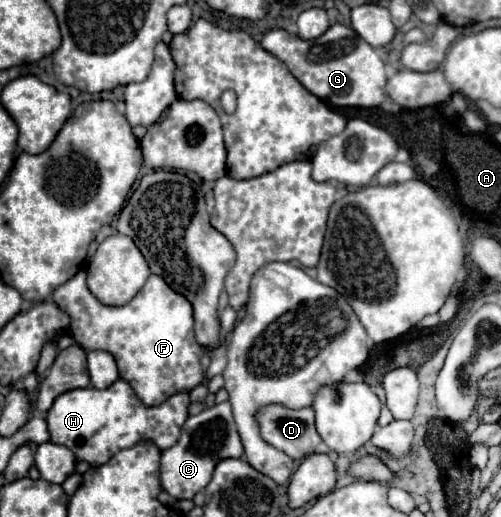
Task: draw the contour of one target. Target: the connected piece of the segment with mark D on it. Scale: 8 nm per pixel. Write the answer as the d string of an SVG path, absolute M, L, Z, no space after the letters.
M271 404L265 406L257 418L263 440L289 454L293 460L301 460L313 454L321 444L321 436L315 428L313 408L291 410L279 404Z

